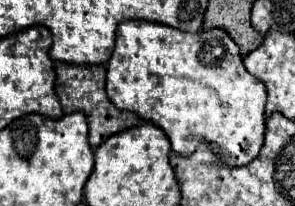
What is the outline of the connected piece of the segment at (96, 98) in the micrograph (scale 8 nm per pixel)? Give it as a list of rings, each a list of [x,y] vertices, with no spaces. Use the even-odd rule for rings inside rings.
[[[56,62],[56,94],[60,98],[62,110],[64,114],[72,114],[76,110],[84,112],[88,118],[88,126],[90,126],[90,146],[96,148],[100,146],[100,142],[104,142],[104,138],[132,128],[136,124],[140,124],[142,120],[138,118],[138,114],[128,112],[128,110],[118,110],[110,98],[106,96],[106,68],[102,64],[68,64],[68,62]]]

